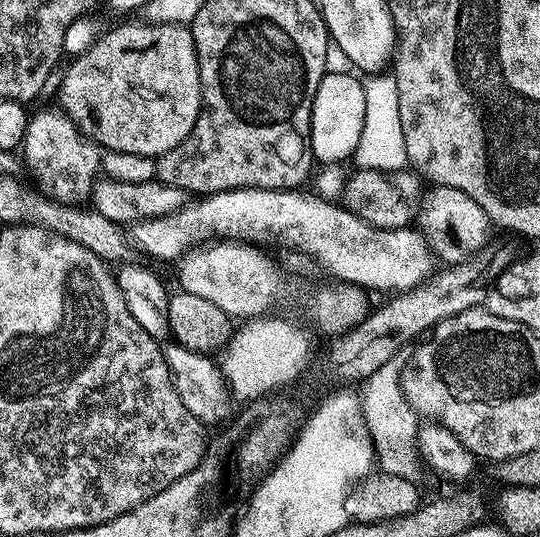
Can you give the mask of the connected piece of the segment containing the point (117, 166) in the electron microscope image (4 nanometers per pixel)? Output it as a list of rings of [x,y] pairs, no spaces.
[[[59,109],[40,111],[31,116],[26,129],[26,137],[22,144],[24,159],[28,162],[28,171],[36,178],[41,192],[49,199],[55,199],[65,205],[80,205],[91,196],[97,182],[100,167],[105,176],[116,179],[120,183],[147,183],[156,179],[156,159],[151,155],[135,155],[134,153],[105,154],[100,163],[101,148],[86,135],[80,133],[79,127],[68,115]]]

